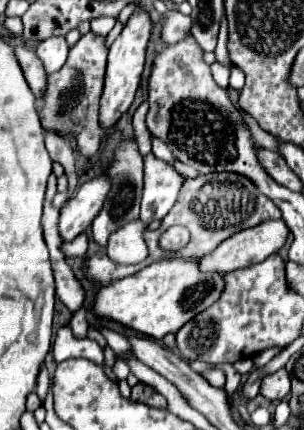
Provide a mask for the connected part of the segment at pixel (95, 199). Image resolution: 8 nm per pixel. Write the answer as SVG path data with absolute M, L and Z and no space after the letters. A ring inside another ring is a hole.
M100 172L92 180L84 182L78 188L78 192L62 206L58 228L60 228L60 236L66 242L74 240L76 236L80 236L90 228L90 224L102 210L110 188L112 188L112 176Z

